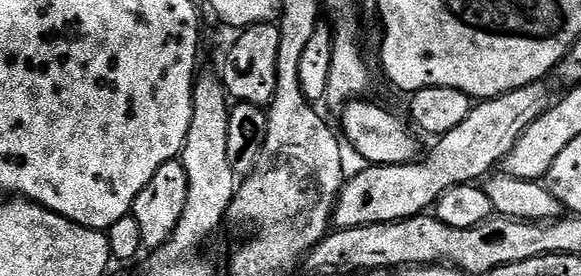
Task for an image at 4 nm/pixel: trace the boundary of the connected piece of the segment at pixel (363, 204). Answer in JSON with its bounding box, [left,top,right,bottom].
[332,83,555,229]

